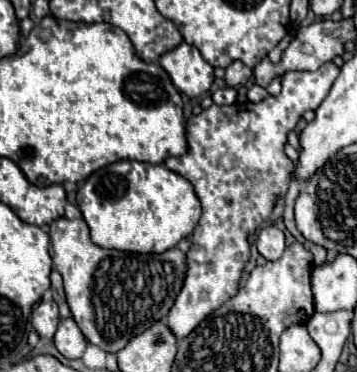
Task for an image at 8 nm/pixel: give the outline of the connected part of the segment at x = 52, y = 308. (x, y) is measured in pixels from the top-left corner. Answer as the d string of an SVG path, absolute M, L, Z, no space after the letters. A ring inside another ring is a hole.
M46 297L42 299L34 309L32 309L32 329L44 337L44 339L52 339L58 327L58 305Z

